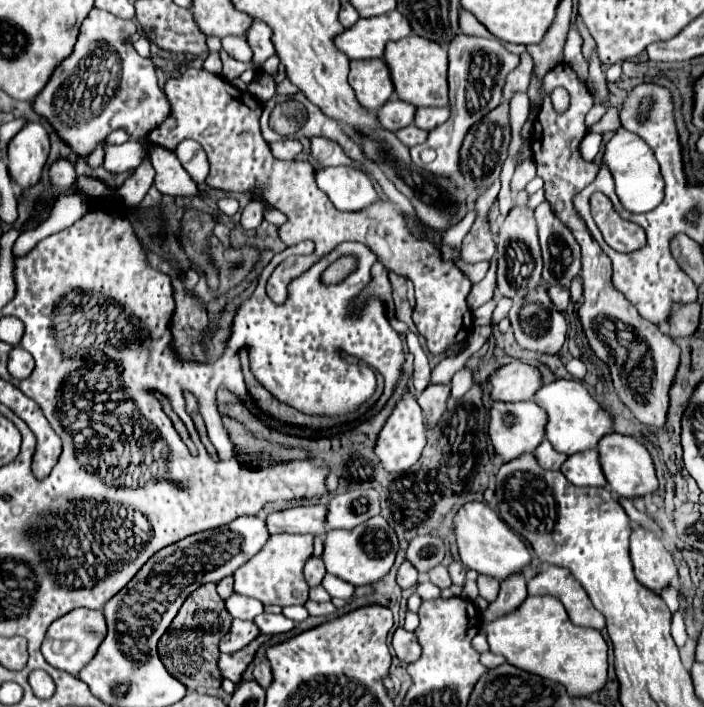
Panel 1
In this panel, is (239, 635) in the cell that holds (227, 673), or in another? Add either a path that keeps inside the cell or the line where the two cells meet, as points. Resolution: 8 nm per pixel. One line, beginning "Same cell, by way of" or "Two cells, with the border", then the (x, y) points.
Two cells, with the border (221, 653), (230, 654), (238, 652), (240, 649), (246, 648), (246, 645), (249, 645), (261, 634)

